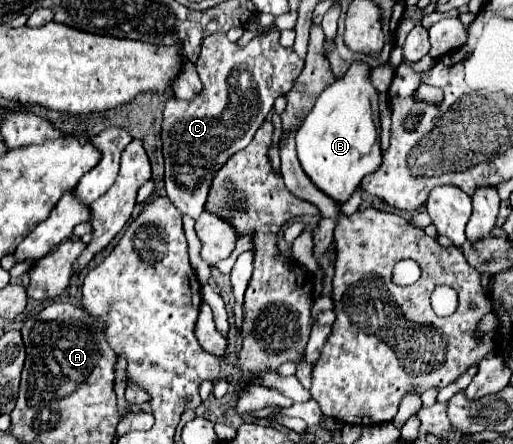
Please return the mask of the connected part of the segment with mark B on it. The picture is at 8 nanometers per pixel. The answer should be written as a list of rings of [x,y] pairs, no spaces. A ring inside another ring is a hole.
[[[355,63],[349,67],[343,79],[331,83],[315,101],[313,111],[305,117],[303,125],[295,133],[297,159],[305,171],[305,175],[319,187],[325,195],[329,195],[335,203],[345,203],[353,191],[361,185],[363,177],[375,173],[381,165],[381,135],[379,135],[379,107],[377,107],[377,91],[369,81],[369,67],[365,63]]]

